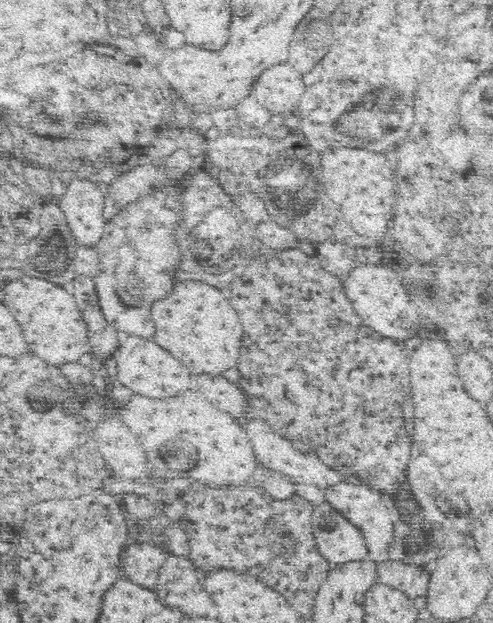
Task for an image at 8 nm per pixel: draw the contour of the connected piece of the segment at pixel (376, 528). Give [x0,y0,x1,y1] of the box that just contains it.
[323,477,393,564]

